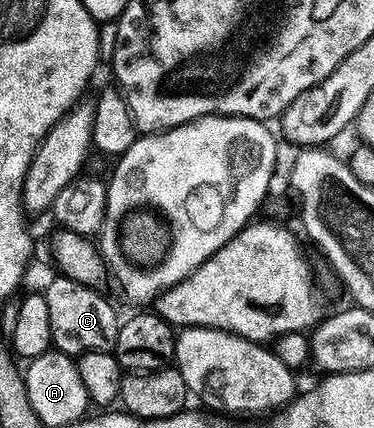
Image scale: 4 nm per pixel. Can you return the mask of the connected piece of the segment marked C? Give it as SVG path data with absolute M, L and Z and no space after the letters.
M55 274L48 282L47 289L42 289L45 306L49 306L49 328L54 351L78 358L87 352L114 349L121 316L115 313L114 306L99 291L98 287L82 284L62 274Z

